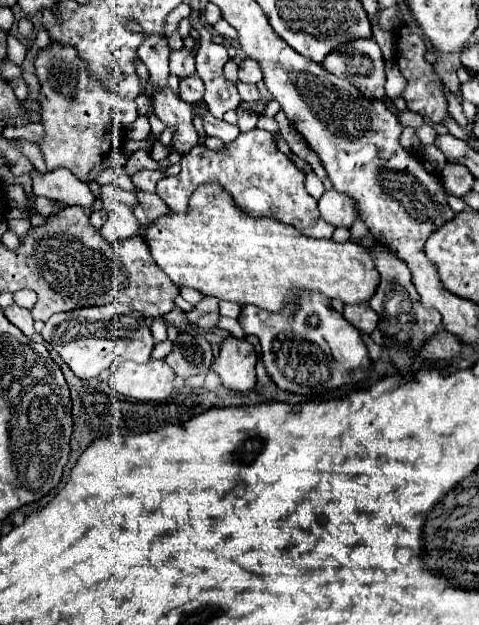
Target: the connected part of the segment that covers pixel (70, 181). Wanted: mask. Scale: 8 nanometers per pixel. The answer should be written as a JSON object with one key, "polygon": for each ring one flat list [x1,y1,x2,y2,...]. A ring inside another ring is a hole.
{"polygon":[[54,169,46,173,32,171,32,191,36,195,64,201,66,205,80,205,90,209,94,203,94,195,84,181,80,181,68,169]]}

